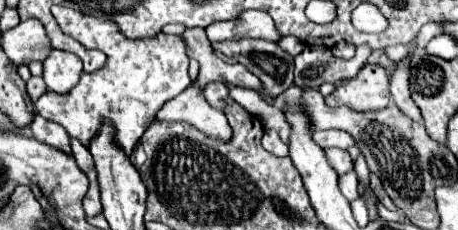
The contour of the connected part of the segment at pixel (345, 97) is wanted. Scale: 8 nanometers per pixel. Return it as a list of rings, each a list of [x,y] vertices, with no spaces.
[[[366,63],[356,77],[342,81],[336,89],[324,97],[328,107],[350,107],[352,111],[380,111],[388,107],[390,73],[382,65]]]

